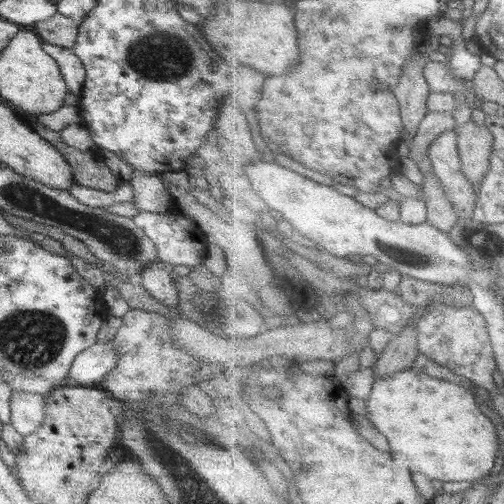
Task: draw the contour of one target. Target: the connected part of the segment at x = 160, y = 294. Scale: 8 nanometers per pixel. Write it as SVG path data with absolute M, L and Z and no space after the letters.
M154 262L149 264L148 268L144 268L139 275L139 283L164 306L175 309L179 294L172 272L173 270L168 268L168 263Z

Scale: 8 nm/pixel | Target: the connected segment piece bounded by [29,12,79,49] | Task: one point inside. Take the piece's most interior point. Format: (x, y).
(60, 30)

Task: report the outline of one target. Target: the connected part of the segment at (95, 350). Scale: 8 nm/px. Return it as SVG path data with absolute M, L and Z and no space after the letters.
M113 341L94 343L76 356L70 365L67 382L92 387L102 382L103 376L117 365L117 352Z

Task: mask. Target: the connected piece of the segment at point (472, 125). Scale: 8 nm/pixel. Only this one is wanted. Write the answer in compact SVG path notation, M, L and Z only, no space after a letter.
M472 120L458 131L464 174L474 185L481 185L492 167L496 146L494 132L486 124L479 126Z

